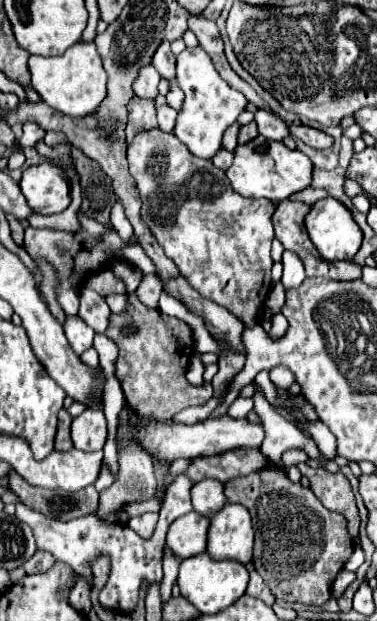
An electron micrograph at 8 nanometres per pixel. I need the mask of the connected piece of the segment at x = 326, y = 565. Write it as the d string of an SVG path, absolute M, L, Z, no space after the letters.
M262 469L244 477L236 477L226 483L226 497L230 503L244 505L252 515L252 525L256 531L254 541L254 569L262 575L266 585L276 595L276 601L296 601L304 605L324 605L330 599L330 587L338 571L344 567L354 551L352 537L348 533L348 521L340 513L328 511L312 489L292 483L284 469Z

